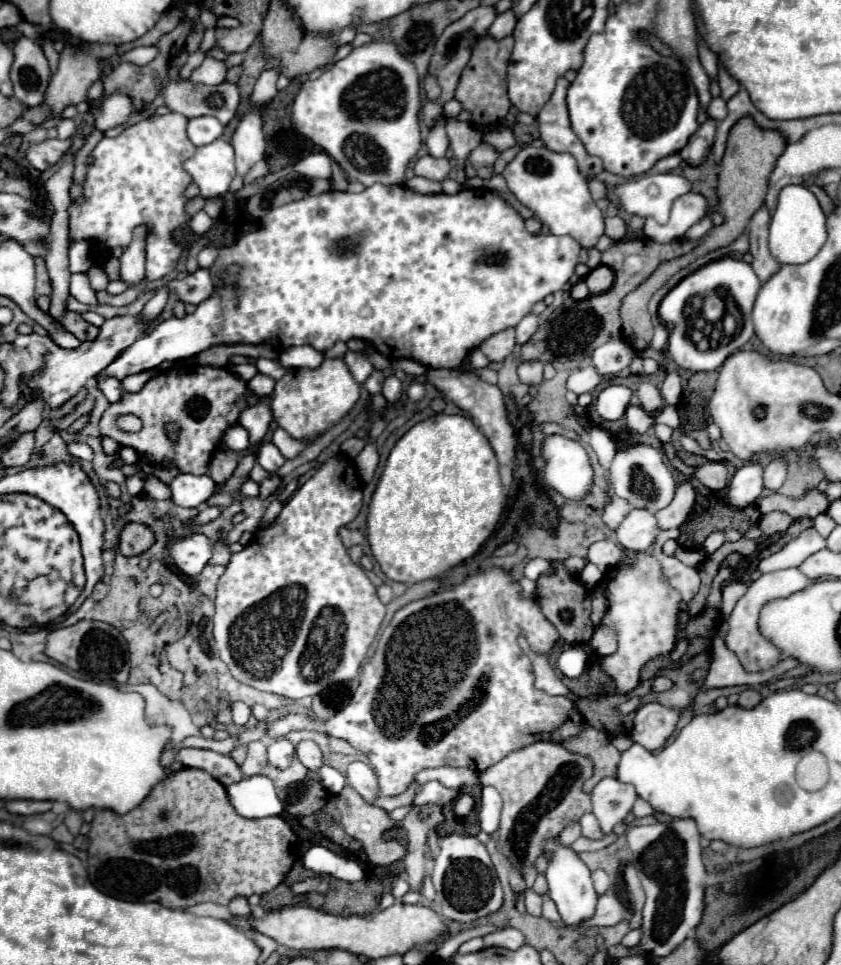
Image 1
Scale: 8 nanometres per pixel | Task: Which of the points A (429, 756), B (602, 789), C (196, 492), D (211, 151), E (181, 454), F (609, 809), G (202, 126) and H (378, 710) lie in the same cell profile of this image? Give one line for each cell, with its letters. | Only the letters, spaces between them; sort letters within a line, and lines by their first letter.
A H
B F
C
D
E
G

